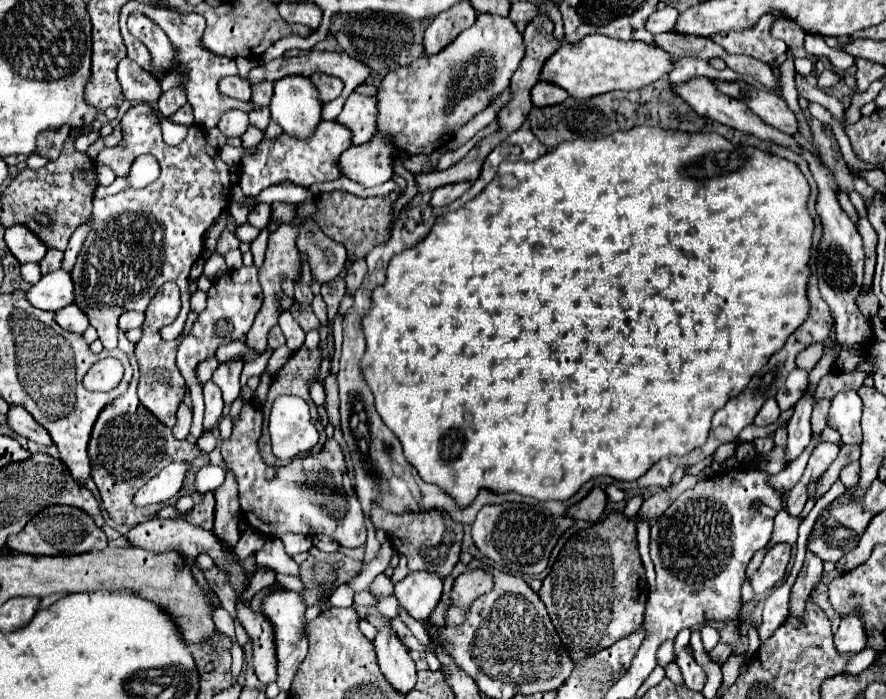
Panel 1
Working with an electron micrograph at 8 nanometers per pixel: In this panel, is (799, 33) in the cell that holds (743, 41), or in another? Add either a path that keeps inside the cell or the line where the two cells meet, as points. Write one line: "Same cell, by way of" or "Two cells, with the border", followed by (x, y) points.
Two cells, with the border (776, 17), (770, 29), (771, 36), (774, 36), (779, 40), (783, 40), (783, 42), (785, 42), (785, 44), (788, 47)

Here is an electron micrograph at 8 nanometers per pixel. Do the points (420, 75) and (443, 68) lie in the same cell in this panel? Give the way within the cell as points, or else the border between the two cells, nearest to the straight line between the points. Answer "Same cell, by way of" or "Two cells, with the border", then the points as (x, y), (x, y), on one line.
Same cell, by way of (431, 75)

